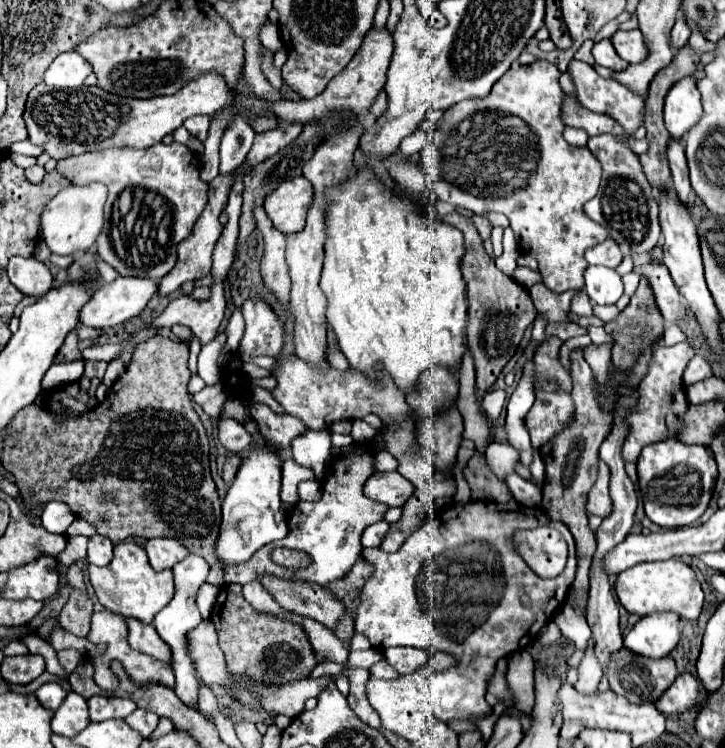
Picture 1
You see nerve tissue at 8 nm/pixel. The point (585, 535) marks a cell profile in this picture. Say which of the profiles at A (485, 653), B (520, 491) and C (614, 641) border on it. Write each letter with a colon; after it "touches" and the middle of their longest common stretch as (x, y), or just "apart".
A: touches (572, 537)
B: touches (541, 496)
C: touches (588, 587)

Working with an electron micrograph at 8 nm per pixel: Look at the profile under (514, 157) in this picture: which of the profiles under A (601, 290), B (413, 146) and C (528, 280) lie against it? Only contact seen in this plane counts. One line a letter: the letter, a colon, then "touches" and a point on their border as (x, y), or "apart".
A: touches (583, 276)
B: touches (426, 142)
C: touches (542, 276)

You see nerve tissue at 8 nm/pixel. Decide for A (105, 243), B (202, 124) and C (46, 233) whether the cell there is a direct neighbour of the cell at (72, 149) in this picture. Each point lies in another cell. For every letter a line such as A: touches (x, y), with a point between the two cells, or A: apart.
A: touches (110, 147)
B: touches (195, 115)
C: apart

